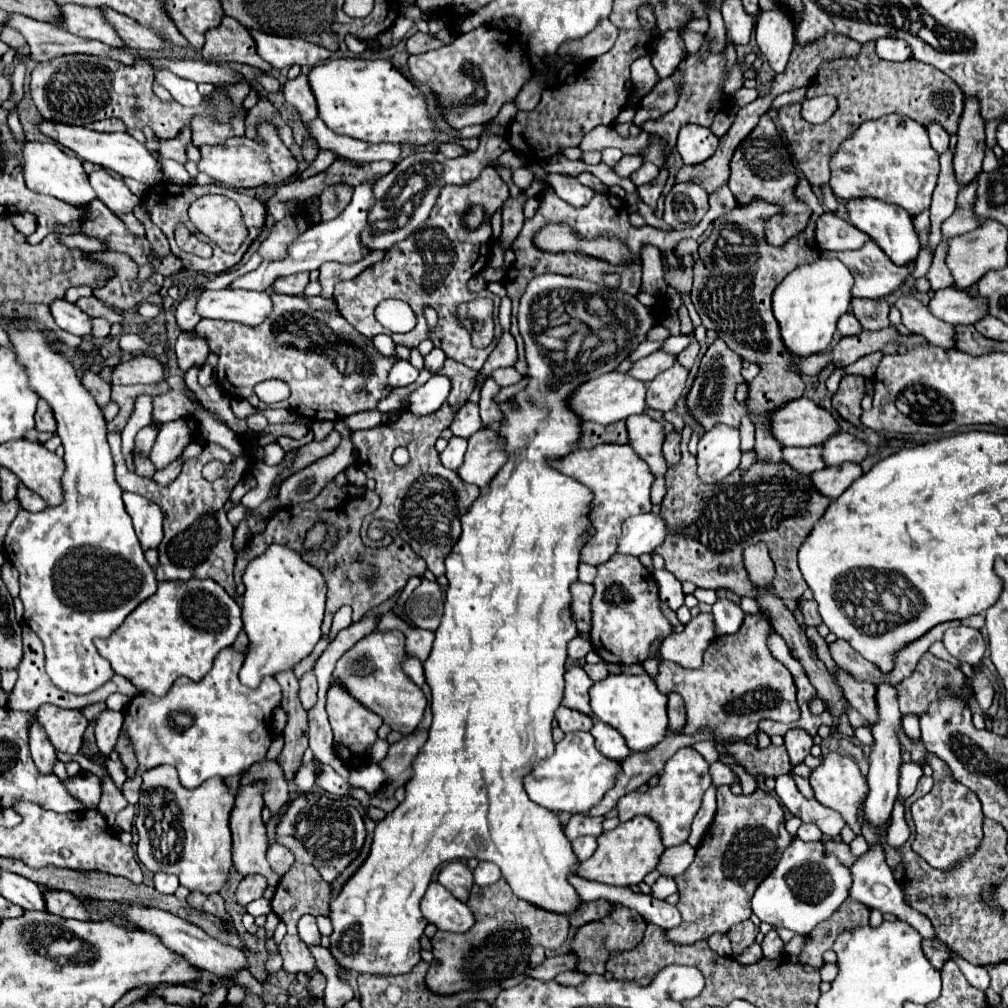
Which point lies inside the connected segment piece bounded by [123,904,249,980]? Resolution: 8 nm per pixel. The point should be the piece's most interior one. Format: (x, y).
(206, 953)

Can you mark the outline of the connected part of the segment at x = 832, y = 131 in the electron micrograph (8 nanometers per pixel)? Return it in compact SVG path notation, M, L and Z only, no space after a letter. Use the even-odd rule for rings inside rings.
M875 42L863 44L857 56L851 58L841 56L835 62L823 62L815 76L815 86L807 88L805 98L815 98L823 94L831 94L839 102L837 112L823 124L805 122L801 118L799 102L783 106L779 110L779 122L791 144L795 166L813 186L823 186L829 182L831 176L829 160L837 152L839 144L853 132L853 126L859 126L865 120L875 120L887 114L899 114L919 122L925 128L931 122L939 122L947 130L947 134L955 134L965 100L965 94L951 78L947 78L947 74L925 72L925 80L917 80L917 66L913 62L897 64L879 58L875 52Z

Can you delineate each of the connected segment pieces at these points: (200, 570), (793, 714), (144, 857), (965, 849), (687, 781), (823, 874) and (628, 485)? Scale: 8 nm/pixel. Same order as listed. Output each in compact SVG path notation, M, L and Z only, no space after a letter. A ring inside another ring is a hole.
M109 432L109 446L113 452L115 476L117 476L119 486L127 492L141 494L163 508L165 538L159 546L159 566L155 570L159 582L165 582L165 580L183 580L185 582L191 578L211 578L217 584L221 584L227 590L227 594L231 598L235 598L235 602L241 600L241 596L235 592L235 584L233 584L235 550L231 546L231 540L233 540L235 528L229 524L227 512L223 510L235 484L239 480L243 480L253 468L253 460L249 460L251 444L247 438L243 438L241 442L243 442L243 454L239 458L233 458L233 454L223 450L223 446L207 442L203 452L197 458L191 458L183 464L183 472L175 482L177 486L163 488L163 486L155 484L151 478L141 478L133 470L127 470L125 458L121 454L121 434ZM213 458L221 458L223 464L227 466L227 472L225 472L225 478L207 482L201 476L201 468L203 468L203 464L207 464L207 460L213 460Z
M761 614L745 616L737 634L721 636L709 644L703 654L701 668L687 670L661 660L655 684L663 694L679 692L683 696L687 710L687 734L695 734L697 728L711 728L713 740L727 744L753 736L759 720L763 718L783 724L799 720L793 676L771 656L767 648L769 632L771 624L761 618Z
M155 766L141 774L141 798L139 798L139 812L137 812L137 830L139 830L139 844L137 856L145 864L147 870L161 870L179 876L181 886L199 890L203 894L219 892L227 880L229 868L233 866L231 860L231 830L229 830L229 814L235 804L235 792L225 786L223 778L211 778L203 782L203 786L195 790L187 790L179 784L177 770L173 766Z
M929 754L927 760L933 768L935 786L927 796L919 798L911 806L915 828L917 828L917 836L915 836L915 842L911 844L911 848L929 866L939 868L943 872L949 872L951 868L955 868L963 860L967 860L981 844L983 812L981 812L981 802L979 802L977 794L971 792L961 782L955 782L949 766L943 760L935 758L933 754Z
M681 748L665 764L665 772L659 778L659 784L655 788L647 788L645 792L635 790L635 792L625 794L619 800L619 804L617 804L619 820L621 822L631 820L639 814L649 816L651 820L655 820L661 826L661 836L663 836L663 846L665 848L683 844L683 842L687 842L691 822L693 822L697 810L701 808L701 798L703 798L703 794L709 786L711 786L709 764L693 748Z
M793 836L791 846L783 850L783 858L775 870L757 886L753 896L753 912L761 922L807 936L847 900L851 882L851 870L843 866L839 858L827 854L823 850L823 842L803 842Z
M599 444L591 450L577 448L569 456L555 462L555 466L563 474L585 484L595 494L593 512L591 512L591 522L595 524L595 536L581 550L581 562L591 564L591 566L601 566L615 554L623 520L627 520L629 516L643 514L643 512L651 510L649 494L651 494L651 484L653 484L655 476L651 474L647 462L643 462L635 454L635 450L627 444L625 446Z

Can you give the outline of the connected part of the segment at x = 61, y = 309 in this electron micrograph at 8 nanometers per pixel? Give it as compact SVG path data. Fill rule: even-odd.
M55 300L51 304L51 314L59 328L63 328L75 336L87 336L93 330L91 318L81 308L77 308L75 304L71 304L67 300Z

